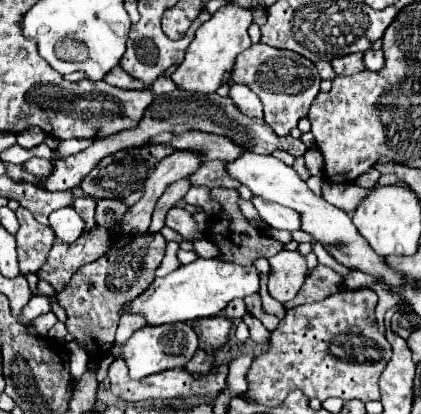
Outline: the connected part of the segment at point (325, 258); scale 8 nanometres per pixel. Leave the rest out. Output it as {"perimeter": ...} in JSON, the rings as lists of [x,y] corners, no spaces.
{"perimeter":[[[320,243],[312,244],[312,251],[318,258],[320,264],[330,267],[332,270],[336,271],[342,276],[347,275],[350,269],[344,267],[344,265],[338,263],[325,249],[320,245]]]}

